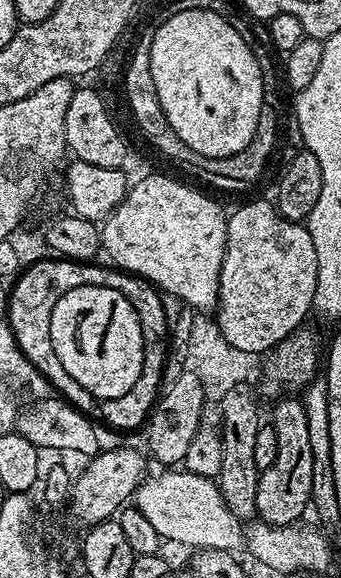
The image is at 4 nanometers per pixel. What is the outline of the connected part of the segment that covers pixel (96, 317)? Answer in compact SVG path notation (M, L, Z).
M83 285L79 289L71 289L55 301L55 309L51 309L51 325L49 326L49 345L55 349L55 357L59 357L63 369L87 389L94 400L123 397L131 385L135 385L139 377L139 369L143 369L143 333L141 322L127 297L115 289L107 289L99 285Z

